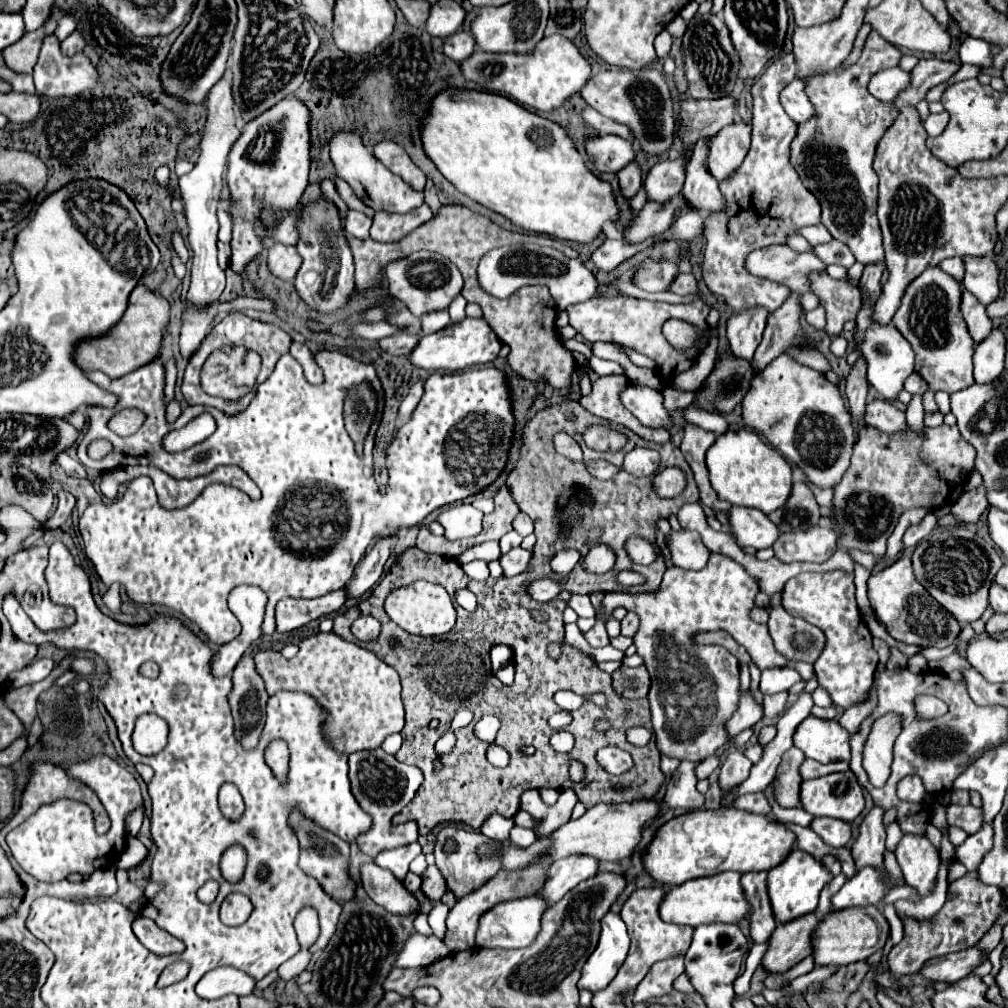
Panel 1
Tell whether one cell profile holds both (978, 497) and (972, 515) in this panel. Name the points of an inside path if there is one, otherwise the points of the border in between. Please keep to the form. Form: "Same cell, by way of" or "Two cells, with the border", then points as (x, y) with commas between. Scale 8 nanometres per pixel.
Same cell, by way of (973, 506)

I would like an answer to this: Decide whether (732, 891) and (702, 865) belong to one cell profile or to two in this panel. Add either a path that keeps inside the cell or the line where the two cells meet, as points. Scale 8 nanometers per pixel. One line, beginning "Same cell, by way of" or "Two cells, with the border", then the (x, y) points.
Two cells, with the border (669, 887), (681, 886), (688, 880), (715, 876), (727, 871), (734, 871), (741, 875)

